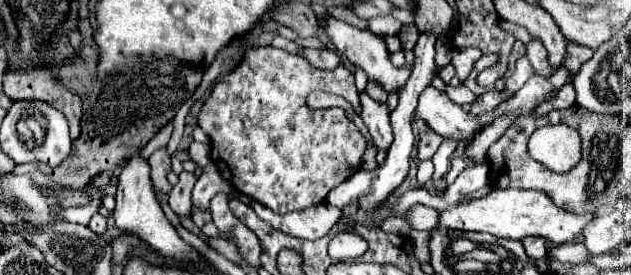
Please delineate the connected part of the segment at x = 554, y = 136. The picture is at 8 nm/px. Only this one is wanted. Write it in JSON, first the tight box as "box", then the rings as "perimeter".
{"box":[531,126,579,172],"perimeter":[[[543,126],[531,136],[531,156],[553,172],[569,172],[579,156],[579,134],[569,126]]]}

